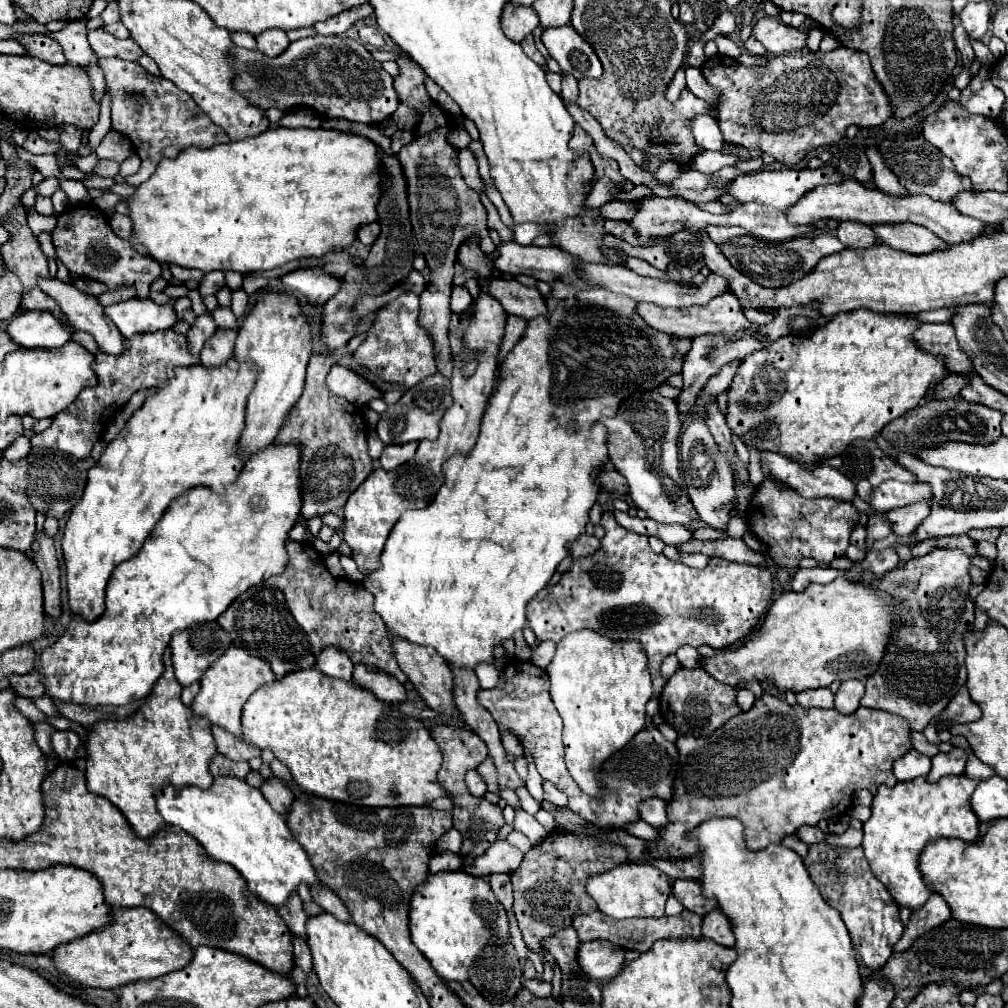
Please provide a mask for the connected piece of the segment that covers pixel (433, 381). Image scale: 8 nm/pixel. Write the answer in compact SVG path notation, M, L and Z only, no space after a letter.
M436 372L434 376L422 380L418 386L406 390L396 404L390 404L386 412L380 414L380 420L376 424L376 434L384 442L384 446L392 444L400 446L408 442L420 442L424 438L434 440L440 434L440 420L450 406L452 406L450 378L444 376L442 372Z

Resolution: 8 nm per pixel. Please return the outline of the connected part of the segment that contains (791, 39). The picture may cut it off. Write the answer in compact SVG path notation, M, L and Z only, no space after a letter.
M758 18L758 22L752 22L752 38L764 44L768 54L786 54L798 48L804 48L806 34L782 24L778 18Z

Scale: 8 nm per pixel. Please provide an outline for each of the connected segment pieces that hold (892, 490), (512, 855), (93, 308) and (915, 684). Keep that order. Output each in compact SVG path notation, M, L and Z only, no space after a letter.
M886 480L882 482L878 488L872 488L870 494L870 508L874 512L888 512L906 504L912 504L914 500L922 500L922 498L930 498L932 490L928 484L904 484L898 480Z
M496 840L482 856L464 866L464 872L470 872L470 876L478 878L486 878L494 872L510 874L522 864L522 858L524 854L516 846L510 846L506 840Z
M56 278L42 280L40 288L48 296L54 296L58 304L62 304L64 308L62 312L66 312L66 318L70 318L70 324L94 336L102 352L118 356L128 350L124 336L118 332L118 328L114 328L112 320L104 314L104 308L96 300L96 296L88 296Z
M932 550L924 558L912 558L904 564L904 568L894 568L888 572L880 582L874 582L876 588L882 588L884 592L892 594L898 602L906 602L906 606L912 610L914 628L902 628L898 636L890 642L890 650L882 658L882 664L878 666L878 672L866 680L866 694L860 700L866 708L878 708L892 714L898 714L906 718L912 726L912 730L922 732L934 716L940 716L942 710L948 706L952 696L960 690L960 686L966 682L966 668L964 668L964 632L972 628L974 622L974 604L968 602L968 590L970 590L970 566L972 558L956 550Z

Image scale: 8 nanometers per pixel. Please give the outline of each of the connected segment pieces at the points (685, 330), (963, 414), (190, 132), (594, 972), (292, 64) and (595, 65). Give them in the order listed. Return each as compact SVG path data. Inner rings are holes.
M722 292L720 296L712 298L706 306L690 306L690 308L662 308L662 306L654 306L648 302L640 302L636 308L636 314L642 316L642 320L660 332L668 332L668 334L676 334L682 338L696 338L700 334L724 334L724 336L742 336L742 330L750 330L756 332L758 324L746 320L746 316L740 310L740 300L734 296L734 292Z
M946 398L946 400L932 400L924 406L918 406L906 414L902 414L898 420L892 420L882 428L882 436L902 452L906 452L906 438L910 438L916 444L940 444L946 440L958 440L958 442L970 442L970 444L990 444L998 440L1000 436L1000 420L1002 412L990 410L982 404L970 404L964 398Z
M106 58L98 60L104 78L106 78L106 92L110 96L112 106L112 128L130 138L136 148L136 154L142 158L140 170L124 180L130 186L138 186L148 180L158 162L162 158L176 158L180 150L198 146L198 148L212 148L214 144L228 142L230 138L216 126L188 96L186 92L174 88L174 84L162 76L154 76L146 72L138 62Z
M590 940L578 948L578 966L590 980L612 980L624 964L624 948L606 940Z
M314 36L292 42L280 56L266 58L258 50L234 48L236 58L236 88L258 108L280 108L288 110L294 106L308 106L326 118L346 118L360 124L378 124L384 118L390 118L398 108L398 96L392 86L392 76L382 68L378 60L372 58L370 50L346 36Z
M570 24L544 28L542 42L548 48L550 56L560 64L562 72L572 74L576 80L602 76L602 64L596 52Z

